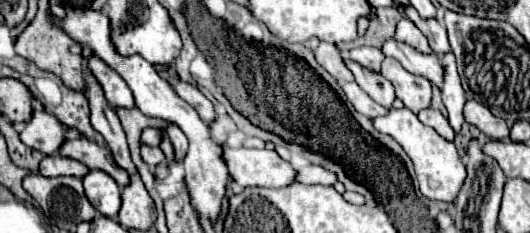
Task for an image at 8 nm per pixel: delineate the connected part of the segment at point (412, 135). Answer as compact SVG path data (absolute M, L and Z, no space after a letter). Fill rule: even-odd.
M405 107L403 109L391 109L389 115L373 119L373 125L377 131L391 135L405 149L405 153L413 161L417 181L419 181L419 189L421 189L423 197L433 199L433 201L445 201L445 203L455 201L455 197L459 195L459 191L465 183L467 169L465 169L461 155L459 155L453 141L441 139L441 135L437 135L437 131L433 131L433 127L425 127L417 119L417 115Z

